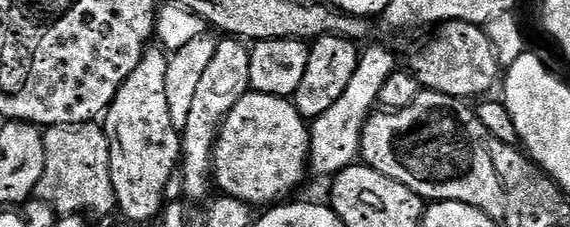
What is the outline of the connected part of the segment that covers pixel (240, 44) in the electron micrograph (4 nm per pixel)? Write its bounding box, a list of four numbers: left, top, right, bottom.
[180,37,252,199]

